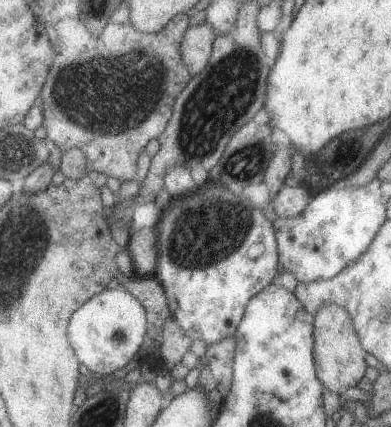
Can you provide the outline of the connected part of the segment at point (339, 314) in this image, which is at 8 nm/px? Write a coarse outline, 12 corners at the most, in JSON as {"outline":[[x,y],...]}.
{"outline":[[315,312],[316,374],[329,391],[356,386],[366,351],[350,313]]}

